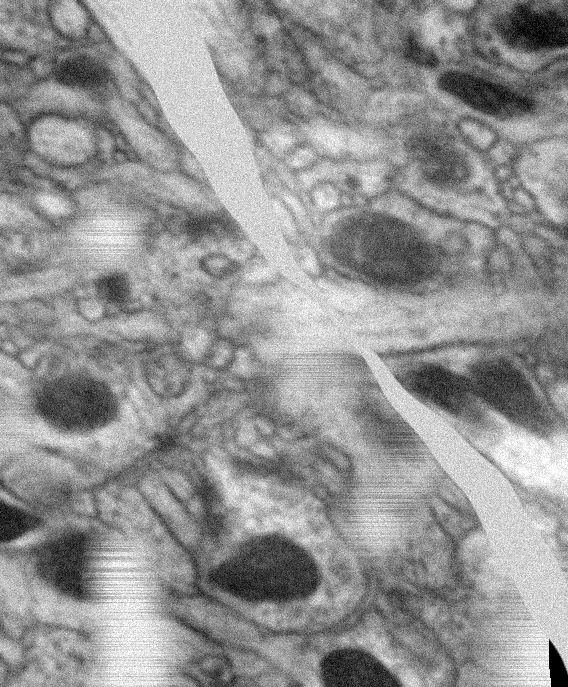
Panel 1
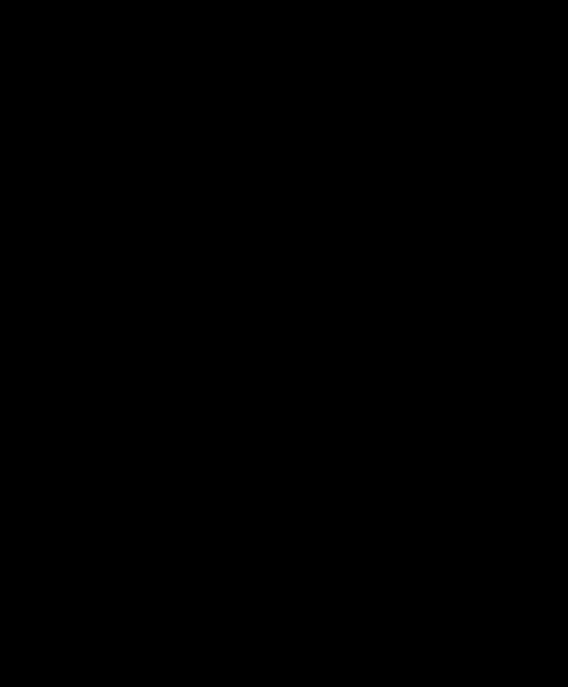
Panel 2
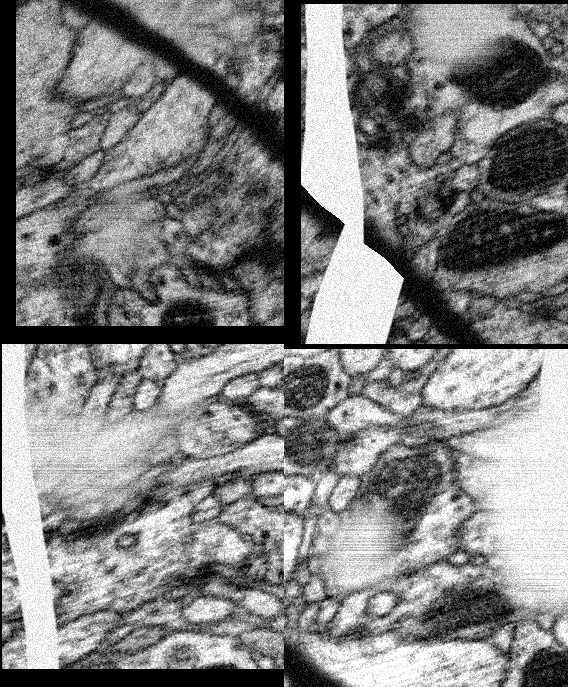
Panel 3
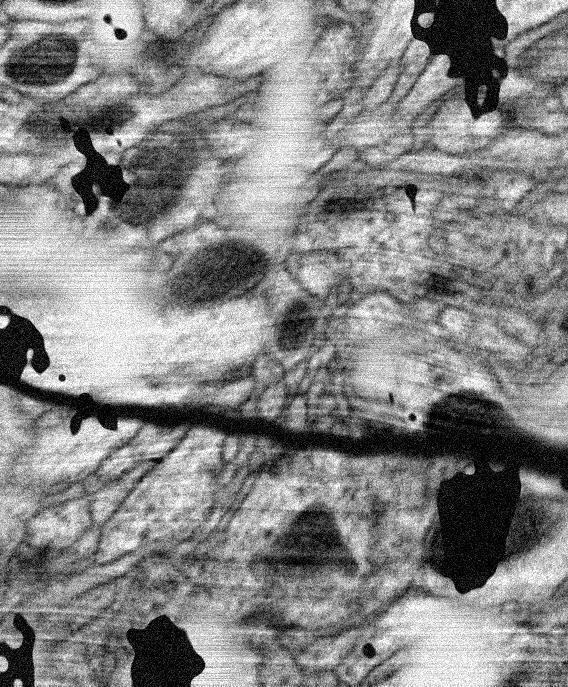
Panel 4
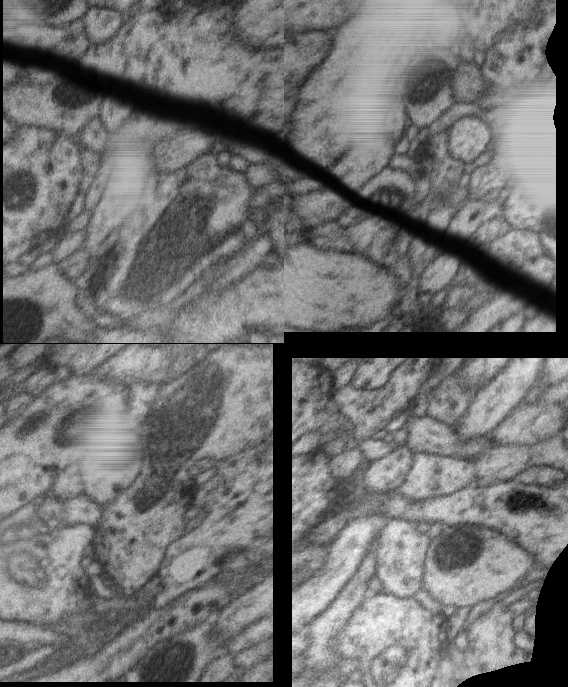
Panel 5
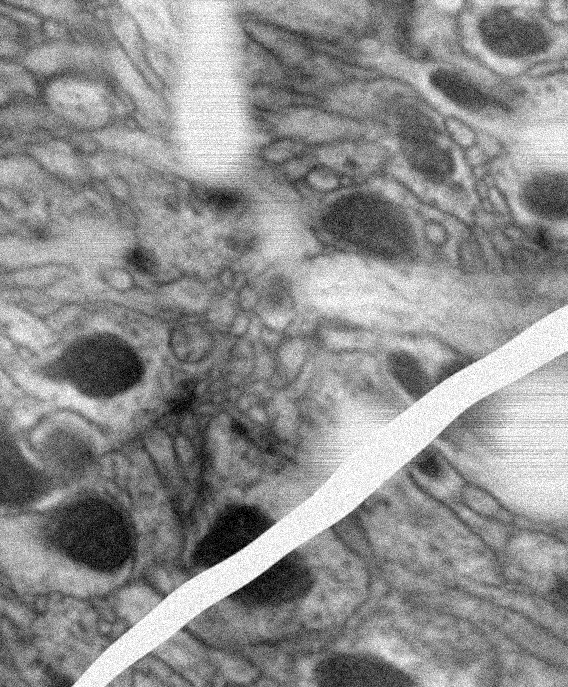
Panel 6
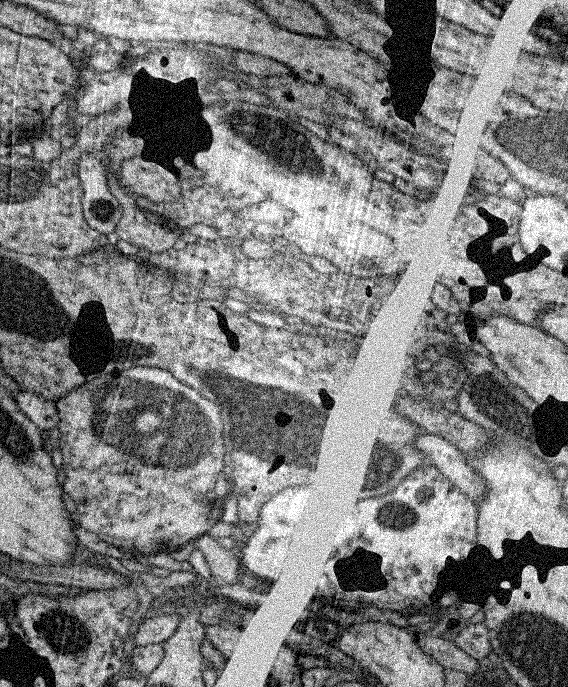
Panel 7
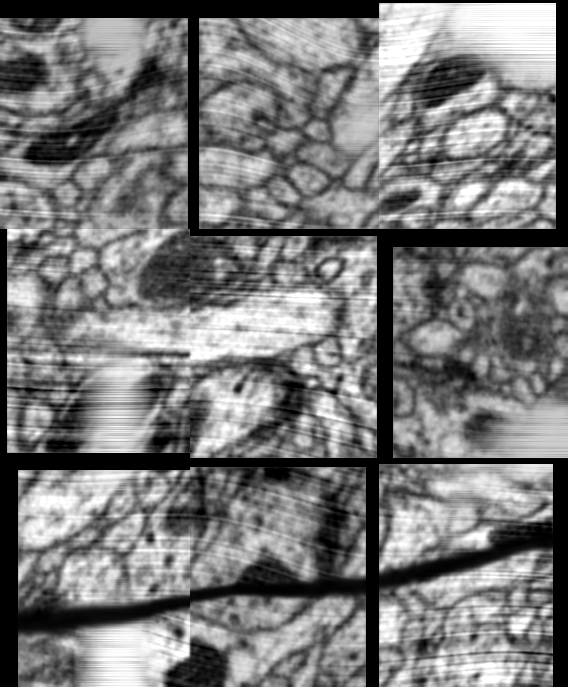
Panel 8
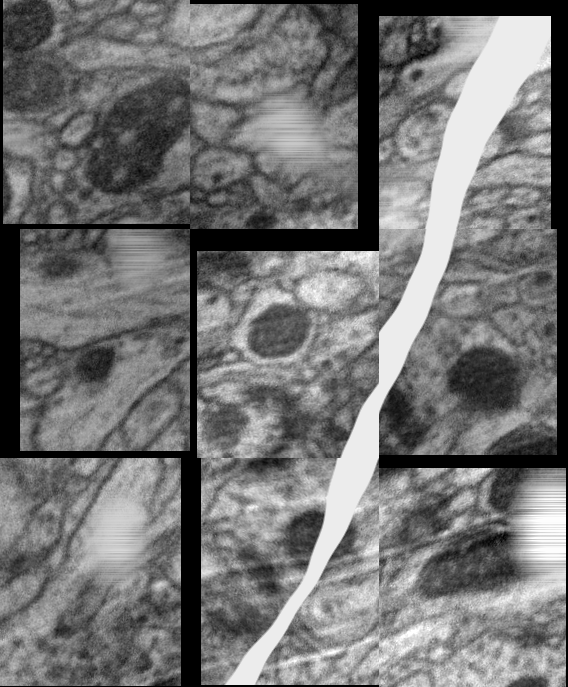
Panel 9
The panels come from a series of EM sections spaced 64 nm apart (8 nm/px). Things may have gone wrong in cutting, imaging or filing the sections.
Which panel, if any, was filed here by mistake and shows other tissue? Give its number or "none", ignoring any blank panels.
7

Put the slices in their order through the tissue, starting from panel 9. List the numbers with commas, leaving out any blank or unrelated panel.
9, 3, 4, 6, 1, 8, 5

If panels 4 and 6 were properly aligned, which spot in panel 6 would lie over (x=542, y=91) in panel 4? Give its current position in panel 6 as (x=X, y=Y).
(x=5, y=66)

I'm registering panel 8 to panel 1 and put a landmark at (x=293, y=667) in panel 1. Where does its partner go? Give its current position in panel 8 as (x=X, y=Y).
(x=253, y=668)

